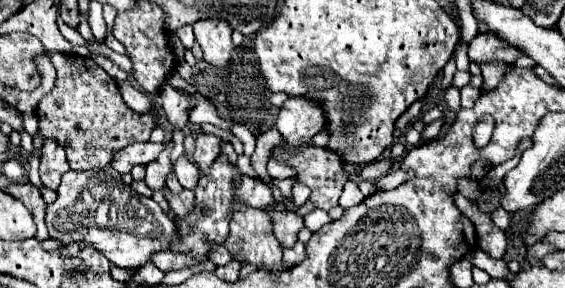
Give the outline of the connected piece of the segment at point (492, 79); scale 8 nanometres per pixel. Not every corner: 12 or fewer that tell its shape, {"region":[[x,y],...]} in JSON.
{"region":[[485,62],[481,74],[485,78],[483,92],[501,82],[507,64]]}

